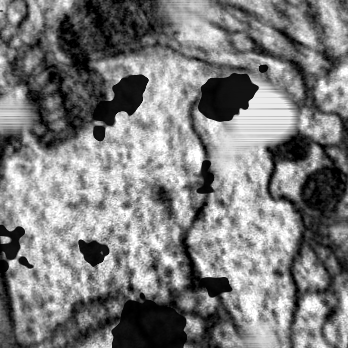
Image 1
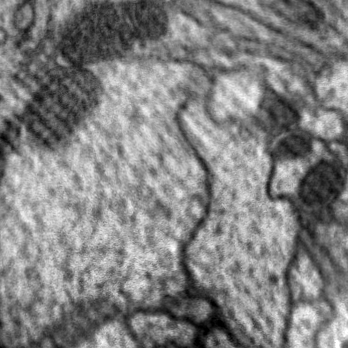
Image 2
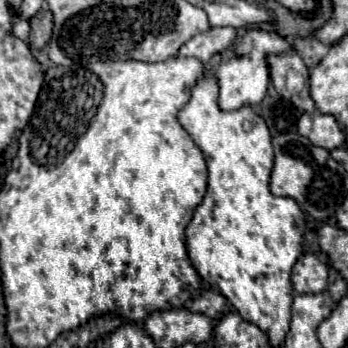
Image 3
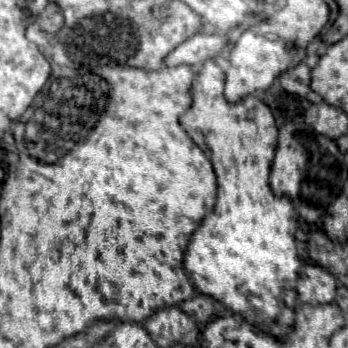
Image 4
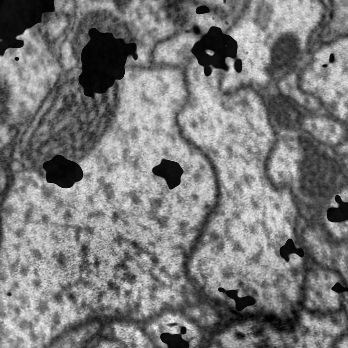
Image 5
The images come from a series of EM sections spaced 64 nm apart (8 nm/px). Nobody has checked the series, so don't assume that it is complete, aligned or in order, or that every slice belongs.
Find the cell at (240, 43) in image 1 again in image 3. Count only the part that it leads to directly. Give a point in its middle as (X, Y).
(219, 39)

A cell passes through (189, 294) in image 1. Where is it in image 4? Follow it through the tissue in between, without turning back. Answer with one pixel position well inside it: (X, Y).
(200, 308)

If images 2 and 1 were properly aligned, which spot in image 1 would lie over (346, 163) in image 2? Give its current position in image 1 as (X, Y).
(347, 168)

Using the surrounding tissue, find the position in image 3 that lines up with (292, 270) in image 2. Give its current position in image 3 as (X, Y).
(296, 265)

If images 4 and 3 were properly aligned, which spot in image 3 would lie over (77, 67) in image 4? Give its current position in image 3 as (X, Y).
(76, 65)

